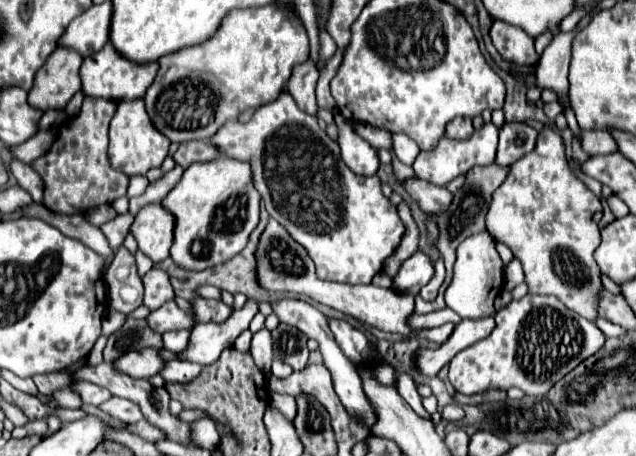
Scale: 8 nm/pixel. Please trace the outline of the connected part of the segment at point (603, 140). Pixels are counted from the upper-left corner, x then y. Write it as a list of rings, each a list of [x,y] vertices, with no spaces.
[[[582,132],[582,150],[588,156],[598,156],[598,154],[610,154],[616,152],[616,140],[608,132]]]

